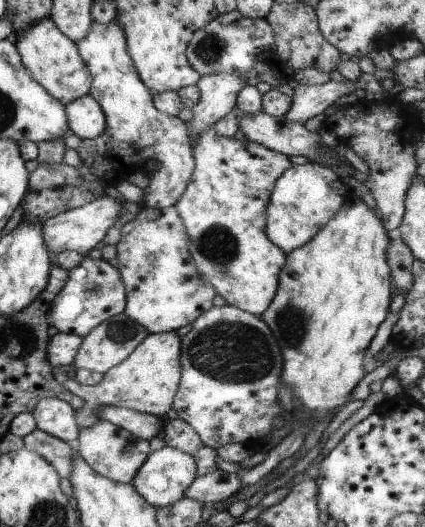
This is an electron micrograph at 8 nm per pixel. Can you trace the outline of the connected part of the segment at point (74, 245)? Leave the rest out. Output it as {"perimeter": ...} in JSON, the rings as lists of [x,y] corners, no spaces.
{"perimeter":[[[103,193],[102,196],[91,199],[79,208],[72,208],[60,212],[42,223],[42,237],[50,255],[70,250],[86,256],[88,251],[102,240],[102,237],[115,223],[117,215],[121,212],[121,205],[124,202],[116,203]]]}

